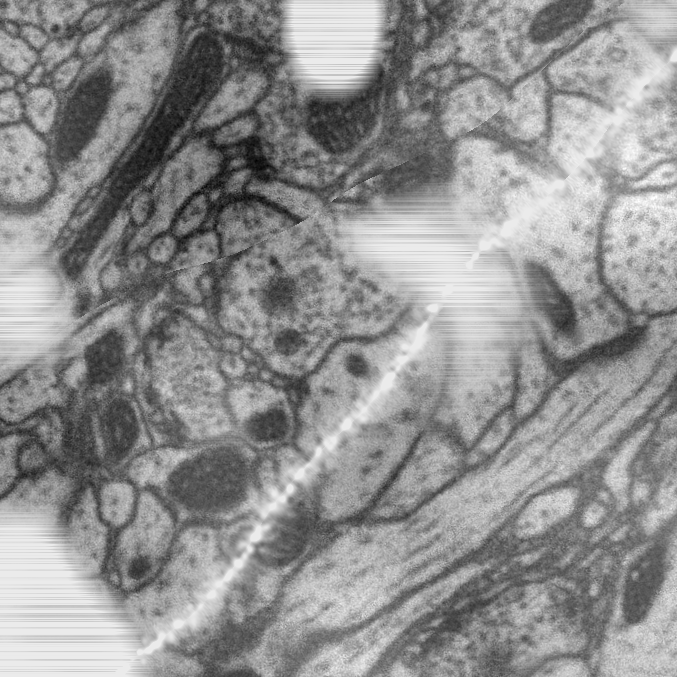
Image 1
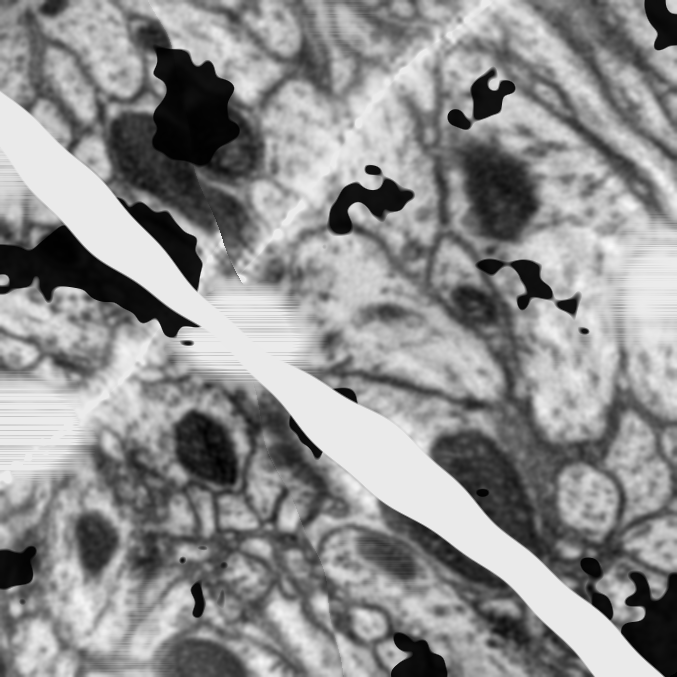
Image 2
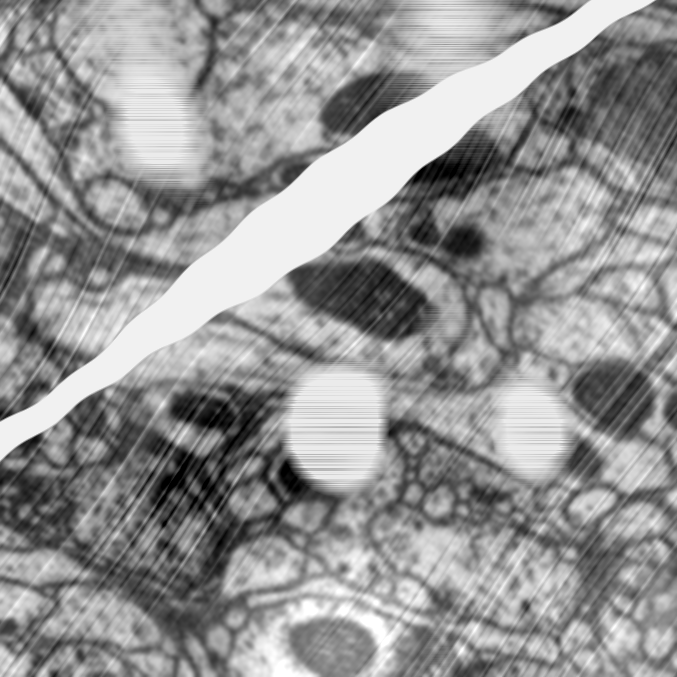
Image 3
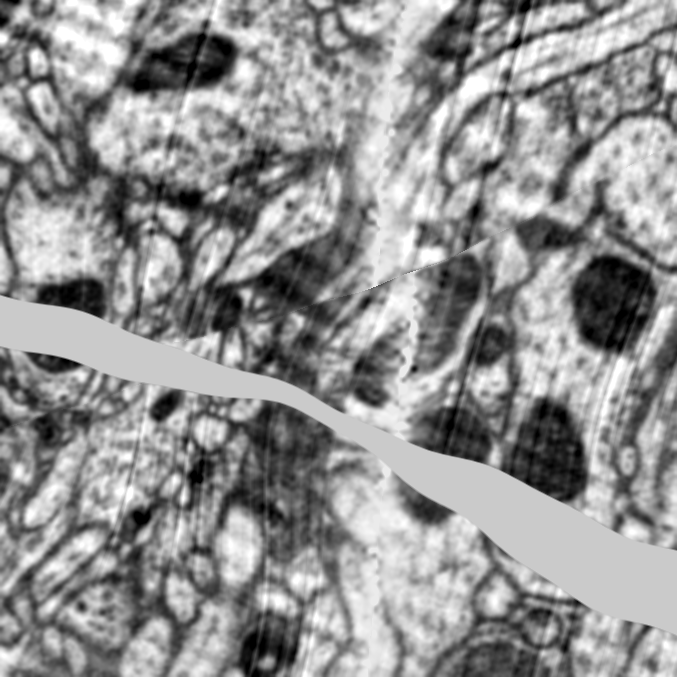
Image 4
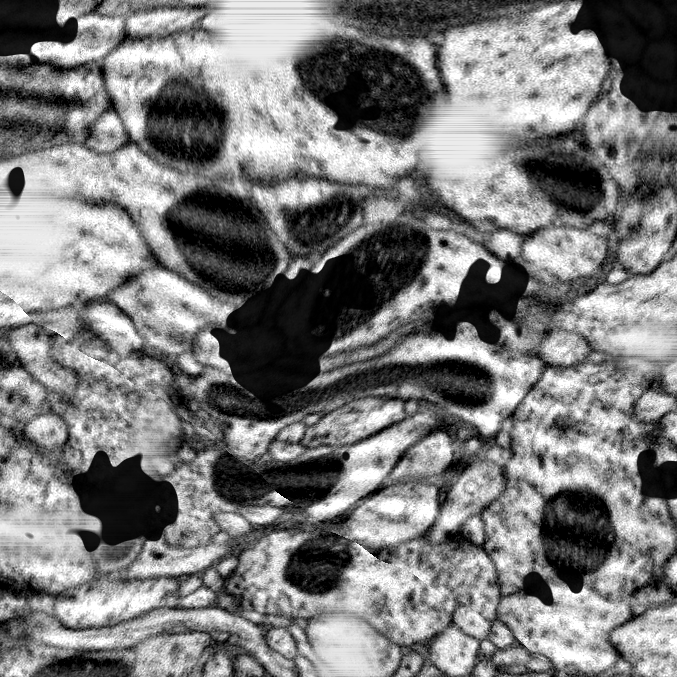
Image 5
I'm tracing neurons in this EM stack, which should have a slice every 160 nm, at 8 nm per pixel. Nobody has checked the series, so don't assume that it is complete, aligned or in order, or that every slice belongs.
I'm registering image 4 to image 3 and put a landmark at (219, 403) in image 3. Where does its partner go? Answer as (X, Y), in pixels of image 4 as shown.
(307, 217)

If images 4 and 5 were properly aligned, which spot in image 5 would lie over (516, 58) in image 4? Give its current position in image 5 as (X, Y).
(639, 244)

